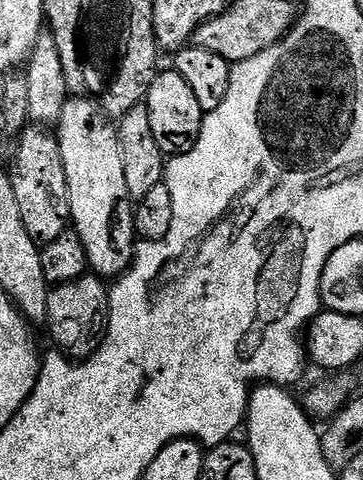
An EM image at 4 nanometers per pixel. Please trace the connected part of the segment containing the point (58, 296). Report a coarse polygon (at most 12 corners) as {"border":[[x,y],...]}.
{"border":[[88,273],[49,290],[45,330],[72,361],[107,338],[111,293]]}

